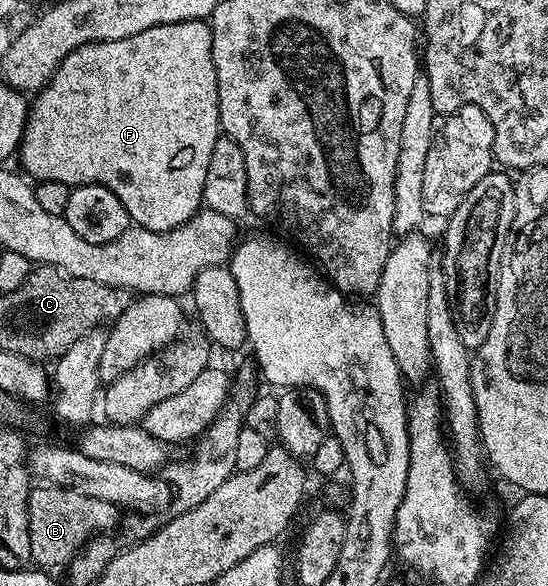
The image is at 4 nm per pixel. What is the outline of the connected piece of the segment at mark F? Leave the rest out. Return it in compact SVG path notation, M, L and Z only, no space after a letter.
M188 18L186 22L163 24L147 28L147 32L139 32L135 36L127 36L123 40L107 40L92 42L75 48L59 64L53 73L52 80L39 91L28 107L28 118L19 147L20 169L30 179L37 182L58 182L75 186L106 186L123 204L129 213L129 221L133 226L142 226L151 232L167 232L191 220L203 206L203 184L207 180L207 164L211 164L211 156L215 152L215 144L222 137L221 113L219 112L219 92L215 76L215 60L213 59L213 28L208 21L199 18Z

